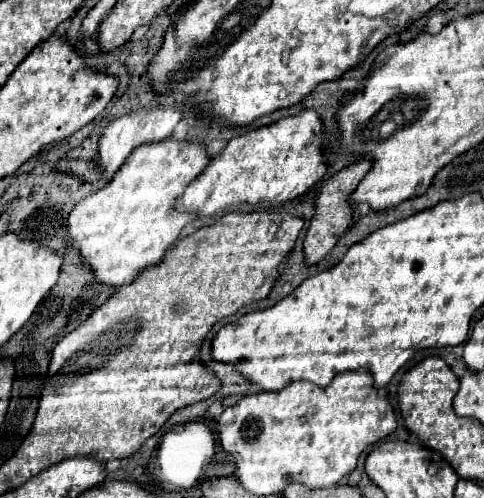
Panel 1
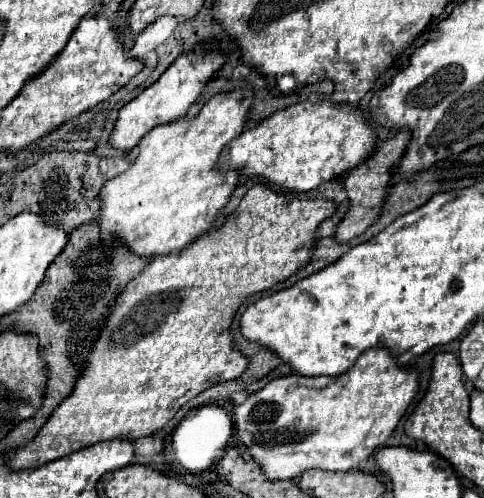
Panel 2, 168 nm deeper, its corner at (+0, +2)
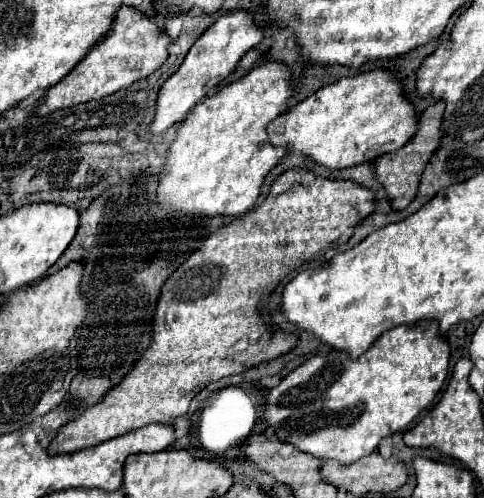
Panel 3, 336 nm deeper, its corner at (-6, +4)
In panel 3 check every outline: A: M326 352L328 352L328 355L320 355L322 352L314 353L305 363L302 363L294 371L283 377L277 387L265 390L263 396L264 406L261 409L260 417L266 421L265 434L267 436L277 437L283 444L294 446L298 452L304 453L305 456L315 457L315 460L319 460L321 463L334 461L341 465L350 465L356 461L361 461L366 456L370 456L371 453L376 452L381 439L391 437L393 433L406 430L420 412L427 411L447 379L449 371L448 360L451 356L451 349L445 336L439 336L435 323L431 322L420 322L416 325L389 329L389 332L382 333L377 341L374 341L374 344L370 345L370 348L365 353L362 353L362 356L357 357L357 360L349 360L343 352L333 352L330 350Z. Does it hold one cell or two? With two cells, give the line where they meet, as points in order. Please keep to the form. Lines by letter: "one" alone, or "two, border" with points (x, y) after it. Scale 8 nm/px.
A: one

